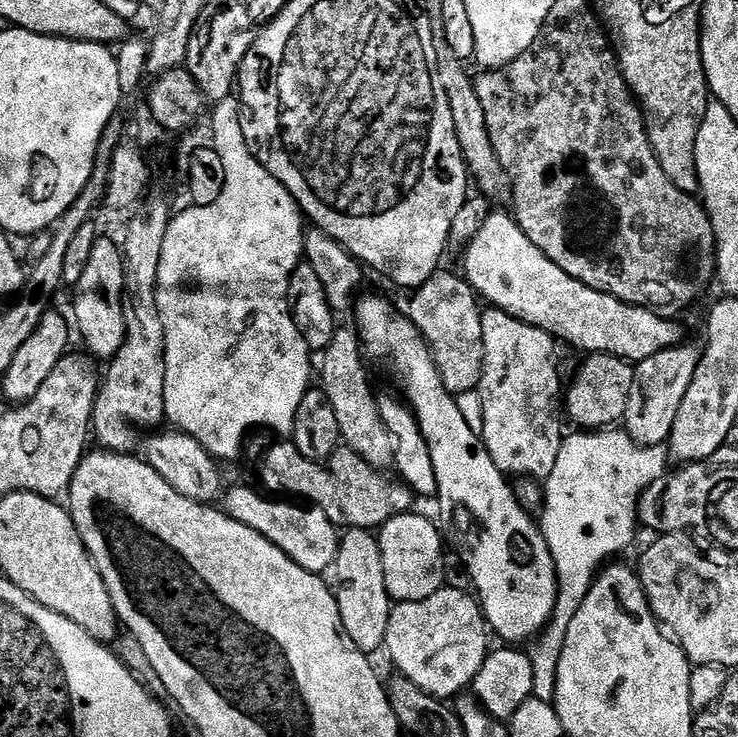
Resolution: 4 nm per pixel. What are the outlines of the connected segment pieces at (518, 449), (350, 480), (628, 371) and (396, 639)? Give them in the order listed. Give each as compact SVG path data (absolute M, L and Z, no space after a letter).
M485 307L480 317L484 343L484 373L478 391L484 411L483 442L488 448L490 458L494 458L501 472L509 477L547 481L548 475L554 470L554 462L558 462L558 450L564 445L566 435L565 429L560 429L562 388L560 392L560 372L556 369L557 341L546 330L530 326L500 308Z
M288 442L288 444L276 444L272 449L269 450L268 453L264 456L264 484L269 488L267 491L272 494L284 494L280 492L289 492L292 496L301 496L301 501L307 502L309 505L315 506L323 510L328 517L332 520L333 524L336 525L337 529L347 530L349 528L367 528L369 530L379 530L384 527L384 524L390 518L394 518L395 516L400 516L403 512L413 511L414 504L412 504L412 500L414 501L414 493L411 488L408 487L407 484L403 482L395 482L396 484L388 484L388 480L383 471L381 469L375 468L374 466L370 466L370 462L366 462L363 458L358 455L356 452L351 450L338 450L335 454L332 455L331 460L327 461L327 463L323 464L315 464L313 460L310 458L306 458L299 452L296 448L295 443Z
M592 354L587 357L584 364L584 373L581 374L580 380L572 384L572 389L566 392L566 416L573 420L574 423L580 424L584 430L608 430L625 419L628 414L628 403L632 397L632 389L636 387L636 369L627 360L620 360L616 356L602 356Z
M445 586L422 602L397 603L393 607L384 648L396 663L395 671L399 675L414 682L426 694L448 702L471 685L474 670L486 662L490 651L488 636L490 629L479 599Z

